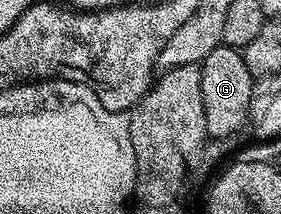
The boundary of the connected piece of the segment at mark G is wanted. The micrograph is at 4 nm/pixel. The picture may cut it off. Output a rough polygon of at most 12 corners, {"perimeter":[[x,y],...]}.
{"perimeter":[[220,44],[201,61],[210,138],[246,128],[255,104],[244,52]]}

